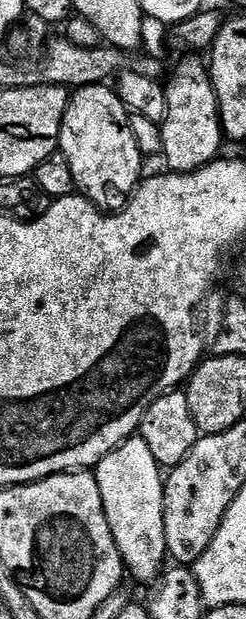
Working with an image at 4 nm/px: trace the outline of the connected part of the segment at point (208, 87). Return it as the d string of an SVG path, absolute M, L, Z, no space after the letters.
M185 55L185 60L166 80L166 114L160 125L162 160L173 172L193 172L212 163L221 155L220 143L225 143L224 129L220 127L220 111L216 91L205 61L199 55Z

